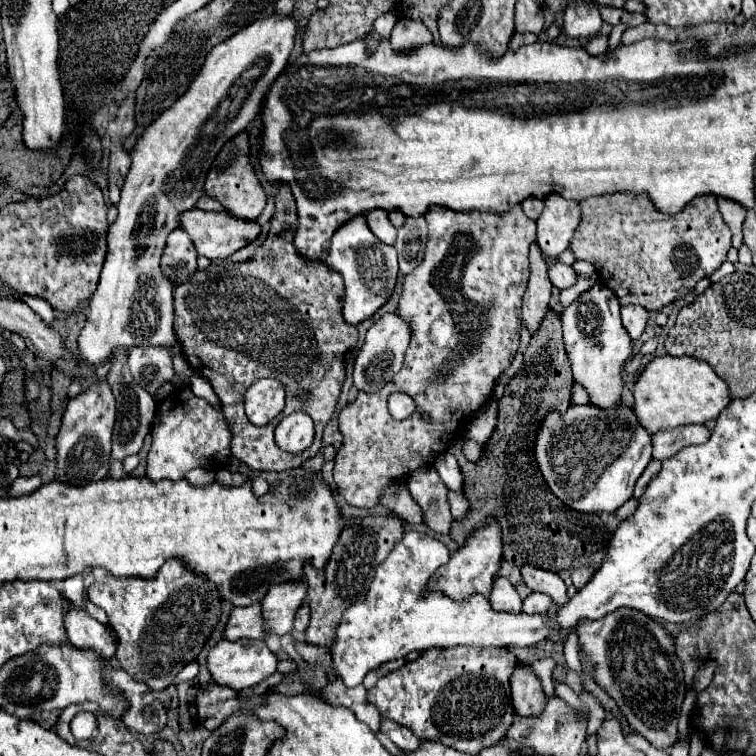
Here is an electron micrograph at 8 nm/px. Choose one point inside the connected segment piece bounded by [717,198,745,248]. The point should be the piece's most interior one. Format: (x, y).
(734, 215)

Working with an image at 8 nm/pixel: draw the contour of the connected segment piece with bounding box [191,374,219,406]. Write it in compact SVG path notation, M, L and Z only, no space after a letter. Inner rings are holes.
M193 374L193 376L191 376L191 390L193 390L195 396L205 398L205 400L207 400L209 404L213 404L213 406L219 406L219 398L213 394L213 388L211 388L209 382L205 382L205 378Z

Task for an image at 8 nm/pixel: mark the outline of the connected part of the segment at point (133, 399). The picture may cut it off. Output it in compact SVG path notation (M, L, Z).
M125 348L113 352L113 368L107 376L107 382L113 388L115 400L117 400L117 420L115 420L115 430L113 430L113 450L111 450L111 460L125 460L127 456L139 454L143 446L143 438L151 432L151 424L157 412L157 404L151 398L147 390L143 390L131 376L129 366L127 366L127 352Z

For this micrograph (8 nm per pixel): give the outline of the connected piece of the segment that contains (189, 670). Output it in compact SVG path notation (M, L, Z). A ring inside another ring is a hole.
M189 662L177 676L175 676L175 684L181 684L181 682L187 682L187 680L193 680L195 676L197 676L197 672L199 672L199 666L197 666L197 662Z

